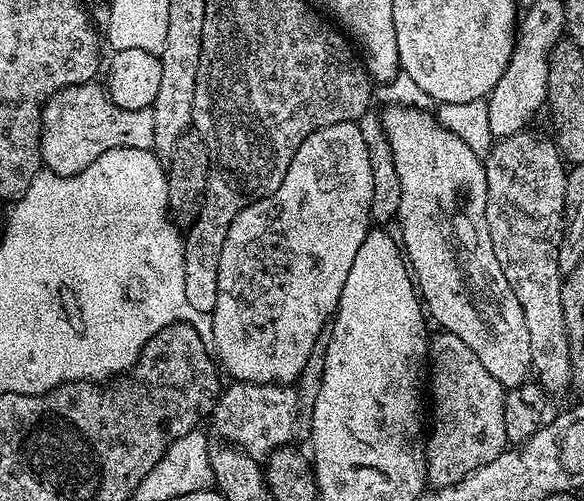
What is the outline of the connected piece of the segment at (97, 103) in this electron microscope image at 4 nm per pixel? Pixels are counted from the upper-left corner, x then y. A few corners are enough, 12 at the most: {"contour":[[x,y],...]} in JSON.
{"contour":[[99,81],[59,90],[40,117],[43,169],[74,176],[102,152],[152,150],[154,112]]}

